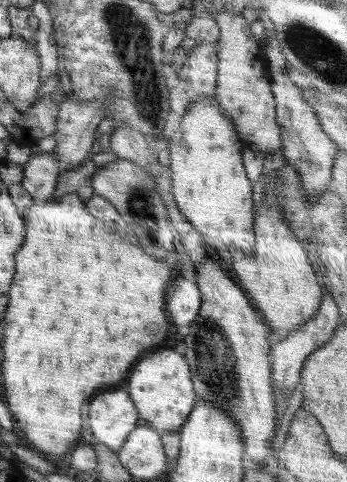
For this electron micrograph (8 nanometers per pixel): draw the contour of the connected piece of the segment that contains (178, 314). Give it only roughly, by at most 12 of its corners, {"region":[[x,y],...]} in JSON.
{"region":[[172,280],[168,314],[189,326],[201,307],[197,282]]}

